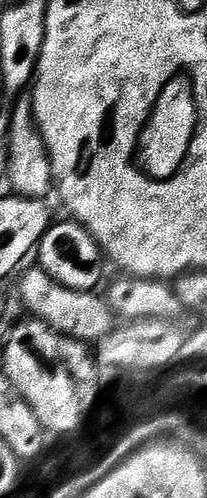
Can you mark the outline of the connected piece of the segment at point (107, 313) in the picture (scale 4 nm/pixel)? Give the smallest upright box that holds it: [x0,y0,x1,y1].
[21,266,115,342]

